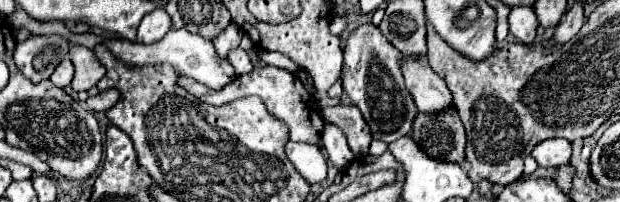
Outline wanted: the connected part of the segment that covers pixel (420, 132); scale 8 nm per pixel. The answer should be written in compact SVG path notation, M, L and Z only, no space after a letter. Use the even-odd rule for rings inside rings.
M450 112L440 114L440 118L418 114L414 120L412 136L430 152L430 156L438 156L440 160L464 160L464 128L458 116L450 118Z

